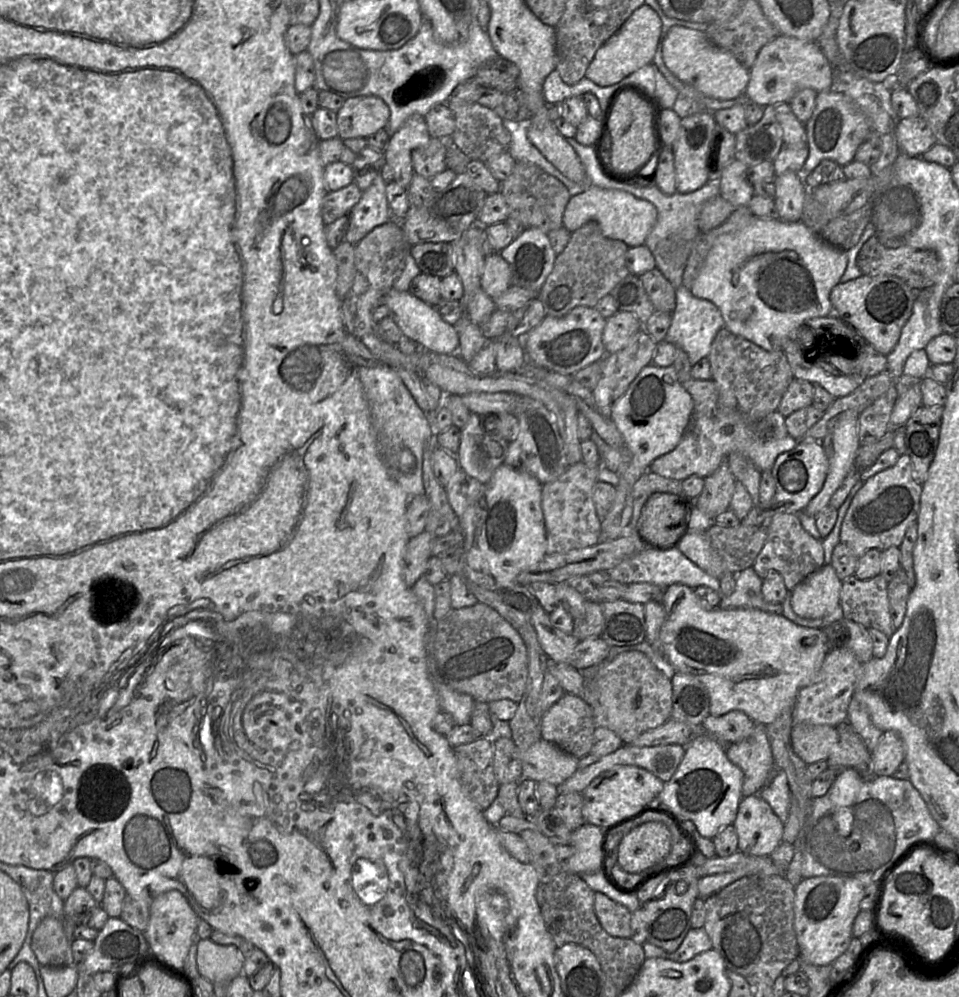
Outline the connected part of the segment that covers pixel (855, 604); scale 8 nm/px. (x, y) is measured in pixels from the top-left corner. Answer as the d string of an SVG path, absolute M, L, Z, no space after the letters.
M855 575L842 581L840 605L844 618L891 637L897 630L892 622L888 580L881 575L859 580Z

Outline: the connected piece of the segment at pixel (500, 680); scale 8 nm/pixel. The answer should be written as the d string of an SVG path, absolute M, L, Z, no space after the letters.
M477 602L432 621L427 636L428 669L433 681L469 695L476 702L508 699L518 703L528 678L528 655L519 633L496 610Z

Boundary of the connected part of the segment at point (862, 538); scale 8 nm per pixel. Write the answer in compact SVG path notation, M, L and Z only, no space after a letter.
M900 455L894 466L867 479L857 492L843 520L840 543L858 558L871 549L900 547L908 528L917 523L922 485L915 479L910 457Z

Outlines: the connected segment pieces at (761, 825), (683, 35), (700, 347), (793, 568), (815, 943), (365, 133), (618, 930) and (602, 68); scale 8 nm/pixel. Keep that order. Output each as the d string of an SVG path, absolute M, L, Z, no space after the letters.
M759 794L742 798L733 826L738 835L738 850L748 856L770 856L782 842L784 824Z
M673 26L663 42L662 56L673 75L706 97L731 100L745 93L749 69L743 67L733 54L714 45L704 31Z
M682 284L676 289L676 307L664 341L682 347L688 354L690 364L694 366L702 358L708 357L716 334L723 327L724 320L719 309L709 300L694 297Z
M774 512L769 515L766 528L765 544L752 566L762 580L769 573L778 572L790 592L825 565L822 542L812 537L803 528L798 513Z
M840 876L805 878L795 887L794 930L802 963L831 965L847 951L864 889L865 885L859 880Z
M356 96L345 99L337 114L338 137L367 139L380 130L385 130L390 109L377 96Z
M595 892L594 911L601 926L608 934L620 938L631 938L632 912L625 906L601 892Z
M643 4L625 21L622 27L596 51L585 78L599 86L619 83L623 78L652 62L661 34L661 19L650 6Z

